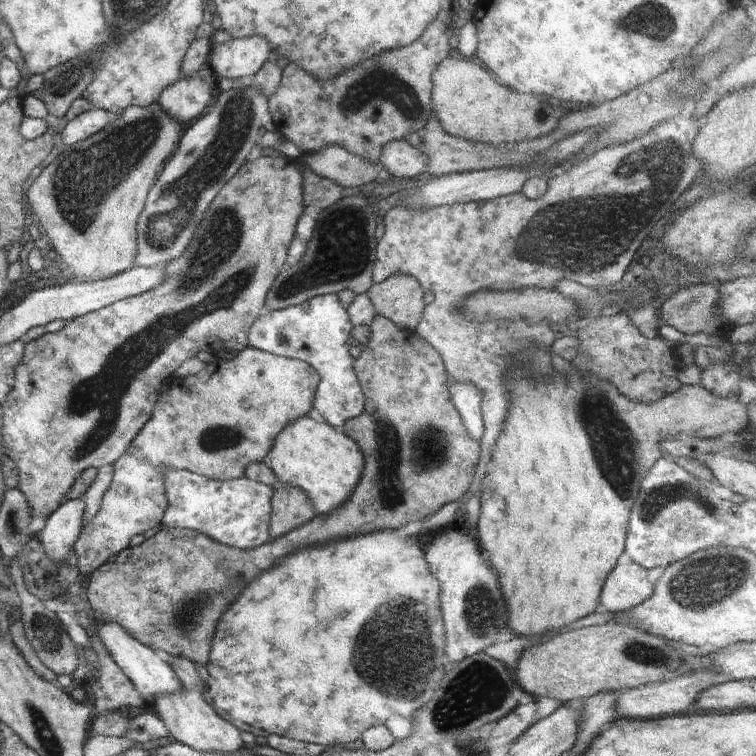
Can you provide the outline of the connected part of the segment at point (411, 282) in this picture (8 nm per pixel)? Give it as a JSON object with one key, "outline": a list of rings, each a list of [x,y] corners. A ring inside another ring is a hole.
{"outline":[[[406,273],[393,274],[367,292],[376,312],[410,331],[416,328],[425,307],[424,293],[423,286]]]}

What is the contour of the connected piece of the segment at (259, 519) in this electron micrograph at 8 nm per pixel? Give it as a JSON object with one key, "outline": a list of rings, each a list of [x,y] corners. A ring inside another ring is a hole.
{"outline":[[[165,469],[164,474],[165,498],[168,499],[168,506],[161,520],[161,527],[168,530],[181,528],[201,532],[223,545],[238,546],[242,550],[256,548],[270,540],[268,530],[272,512],[273,487],[250,480],[244,475],[240,478],[215,481],[184,469]]]}

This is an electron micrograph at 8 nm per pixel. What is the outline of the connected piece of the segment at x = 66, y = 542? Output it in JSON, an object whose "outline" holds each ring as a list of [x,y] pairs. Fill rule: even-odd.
{"outline":[[[82,498],[60,503],[46,519],[35,545],[43,549],[54,562],[64,564],[84,523],[85,504]]]}

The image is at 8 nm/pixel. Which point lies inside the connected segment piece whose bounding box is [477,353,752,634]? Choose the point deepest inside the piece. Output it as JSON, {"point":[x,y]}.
{"point":[553,521]}

